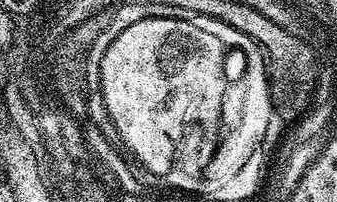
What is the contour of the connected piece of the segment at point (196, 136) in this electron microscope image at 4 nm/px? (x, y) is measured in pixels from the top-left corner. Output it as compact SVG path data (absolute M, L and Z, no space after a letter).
M151 17L150 19L142 19L138 23L134 23L130 27L126 27L126 31L122 31L122 35L118 35L118 39L114 39L114 43L110 43L110 47L106 51L106 55L102 59L100 73L100 89L102 100L106 103L106 107L110 111L110 119L114 119L114 127L118 127L118 131L124 140L124 148L130 154L136 156L135 160L143 165L149 174L152 173L156 179L161 179L168 171L179 171L181 173L194 174L195 171L204 173L208 167L213 164L213 154L216 152L217 146L212 141L212 133L221 136L222 118L224 111L222 109L223 93L230 89L230 83L224 78L224 55L226 45L223 45L214 34L208 29L203 29L195 20L189 19L162 19L161 17Z

